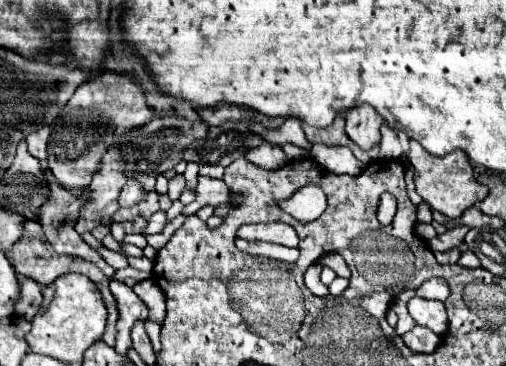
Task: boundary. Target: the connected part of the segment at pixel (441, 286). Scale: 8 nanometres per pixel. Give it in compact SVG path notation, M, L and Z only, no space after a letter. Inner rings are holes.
M432 277L428 281L424 281L418 289L416 295L422 299L438 299L438 301L446 301L446 297L450 295L450 289L446 285L446 281L442 281L440 277Z

